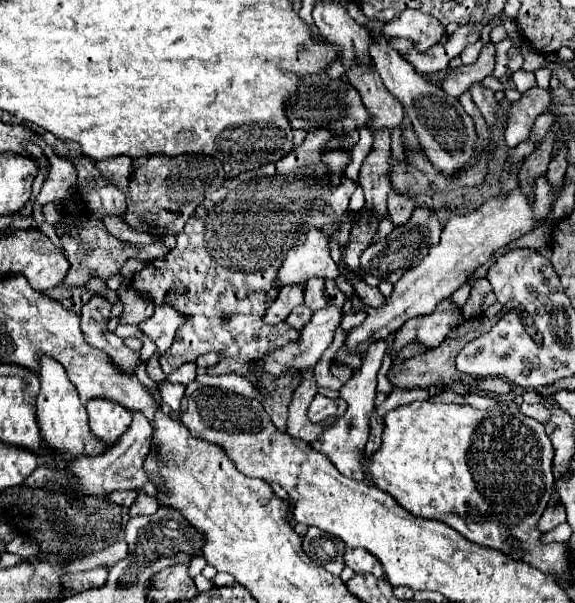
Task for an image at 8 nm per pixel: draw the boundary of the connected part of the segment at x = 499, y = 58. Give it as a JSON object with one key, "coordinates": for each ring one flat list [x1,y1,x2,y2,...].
{"coordinates":[[509,37,495,45,495,69,493,69,493,77,497,77,497,79,507,73,507,51,509,49,511,49,511,39]]}

